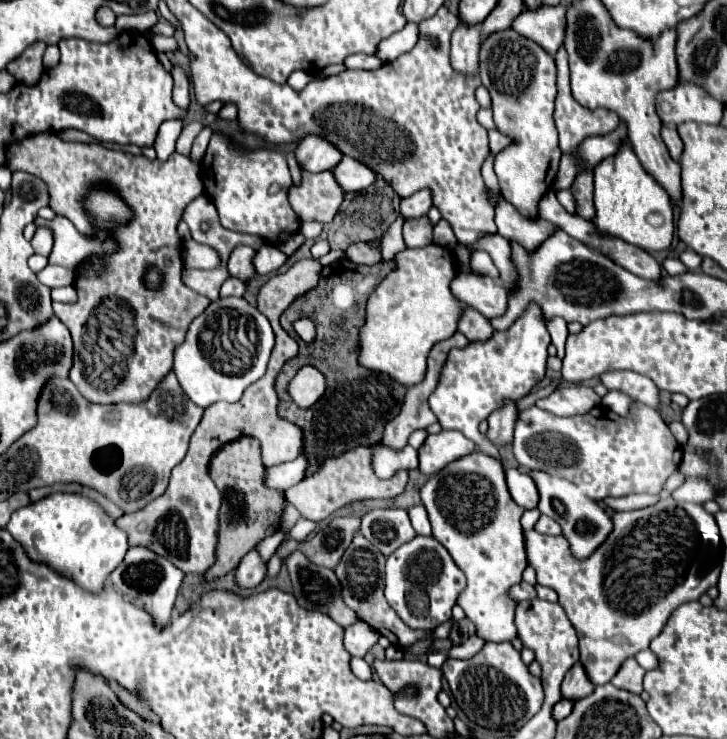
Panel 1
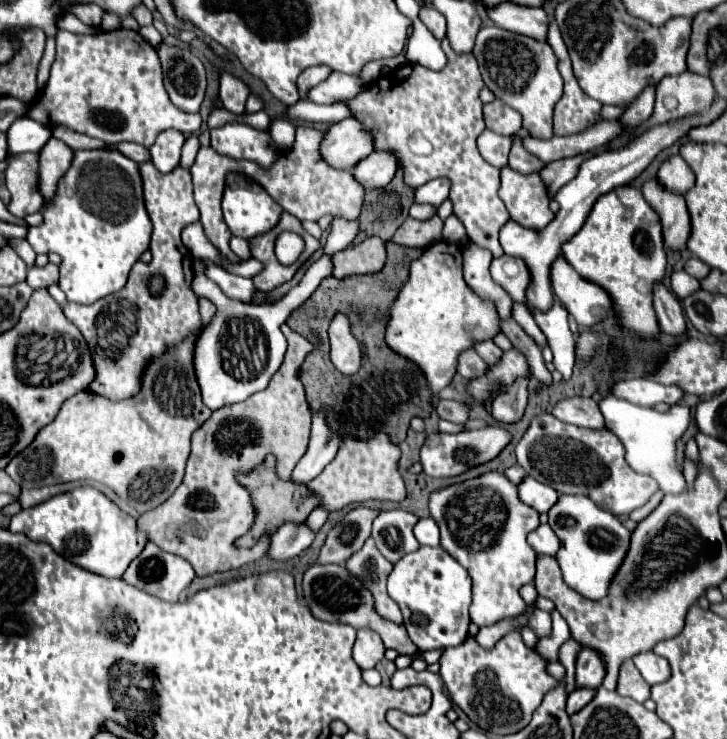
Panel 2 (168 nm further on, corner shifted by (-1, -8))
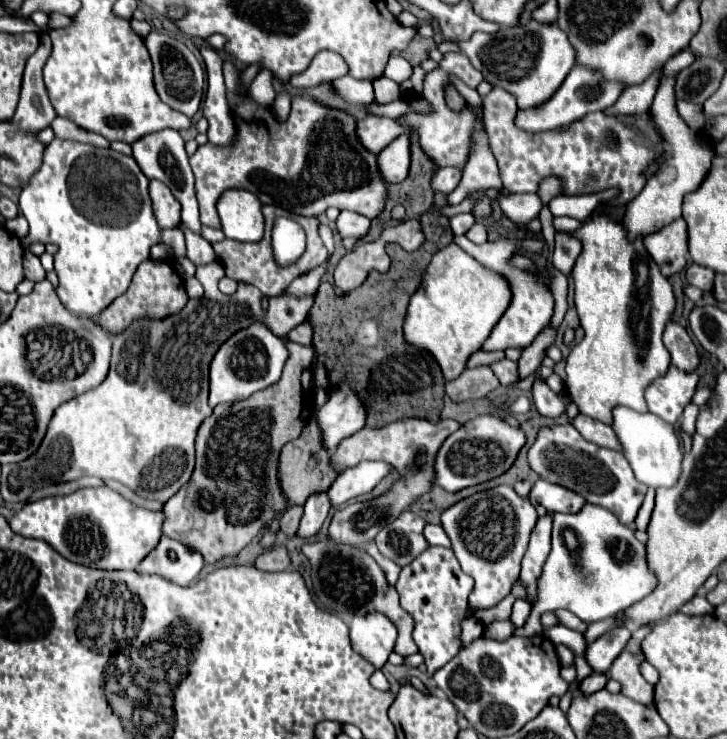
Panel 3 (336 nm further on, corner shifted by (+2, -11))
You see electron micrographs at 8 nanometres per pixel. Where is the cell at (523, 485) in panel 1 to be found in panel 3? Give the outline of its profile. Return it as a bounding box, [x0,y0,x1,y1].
[531,479,585,513]

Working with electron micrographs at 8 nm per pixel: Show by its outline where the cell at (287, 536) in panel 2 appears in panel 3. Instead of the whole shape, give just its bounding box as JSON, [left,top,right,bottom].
[297,493,331,537]

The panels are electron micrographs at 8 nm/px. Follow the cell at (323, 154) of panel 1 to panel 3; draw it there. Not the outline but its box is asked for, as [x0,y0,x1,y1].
[357,115,409,155]

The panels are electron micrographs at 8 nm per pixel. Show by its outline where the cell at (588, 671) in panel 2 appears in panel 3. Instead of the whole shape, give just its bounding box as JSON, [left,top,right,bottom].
[587,627,631,673]

